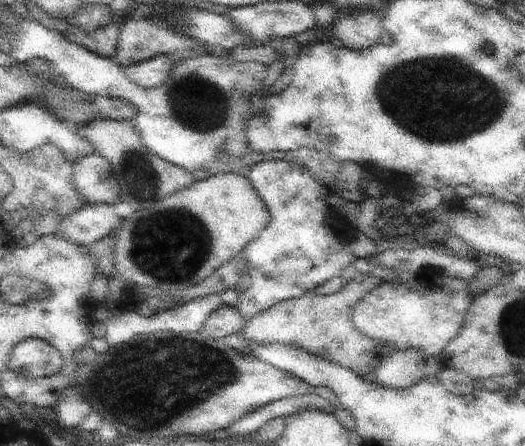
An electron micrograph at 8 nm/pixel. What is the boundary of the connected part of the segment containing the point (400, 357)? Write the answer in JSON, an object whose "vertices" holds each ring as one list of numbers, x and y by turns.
{"vertices":[[394,350,382,359,374,372,383,388,410,389,425,376,426,362,414,350]]}

